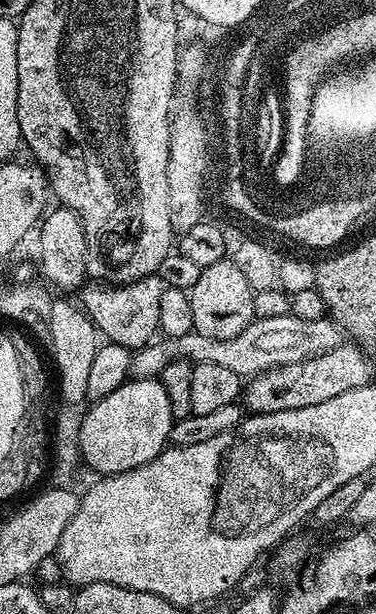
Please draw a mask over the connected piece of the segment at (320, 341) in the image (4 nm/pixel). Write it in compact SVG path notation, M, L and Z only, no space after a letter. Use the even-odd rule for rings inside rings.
M289 313L282 317L266 317L253 319L238 337L202 337L202 333L191 331L186 337L177 339L161 338L153 341L146 347L141 347L133 354L132 369L133 379L154 379L160 376L164 369L176 359L189 360L193 364L219 365L238 373L241 377L261 375L282 365L290 365L298 361L306 361L315 355L326 353L330 349L341 346L342 331L339 326L328 317L301 317L299 314ZM304 318L304 319L299 319Z

